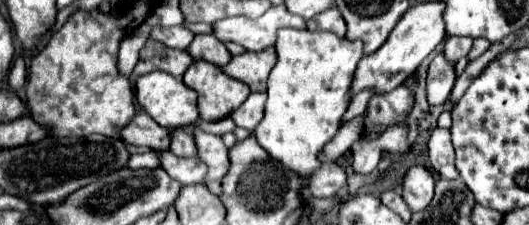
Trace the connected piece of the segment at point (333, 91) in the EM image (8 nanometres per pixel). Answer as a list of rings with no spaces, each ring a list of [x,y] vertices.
[[[280,29],[274,47],[278,63],[270,71],[266,113],[254,135],[276,161],[308,179],[320,167],[318,153],[338,133],[340,119],[348,109],[350,83],[364,55],[362,43],[328,31]]]

